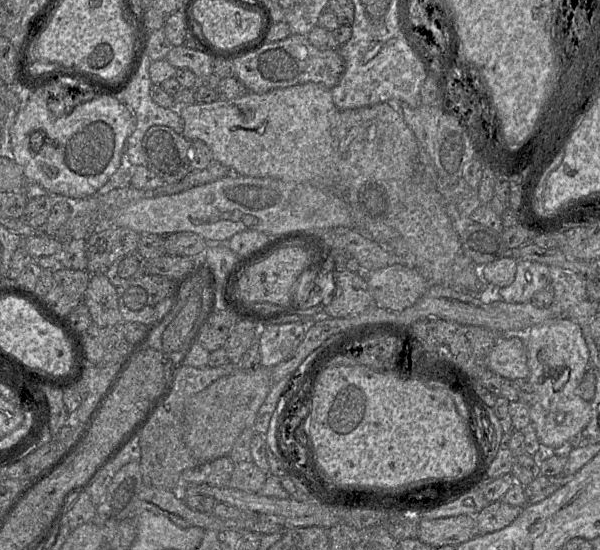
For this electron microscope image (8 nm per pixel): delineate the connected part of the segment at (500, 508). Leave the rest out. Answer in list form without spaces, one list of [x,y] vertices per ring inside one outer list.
[[[501,500],[489,503],[475,515],[479,534],[492,533],[510,525],[519,516],[522,508]]]

